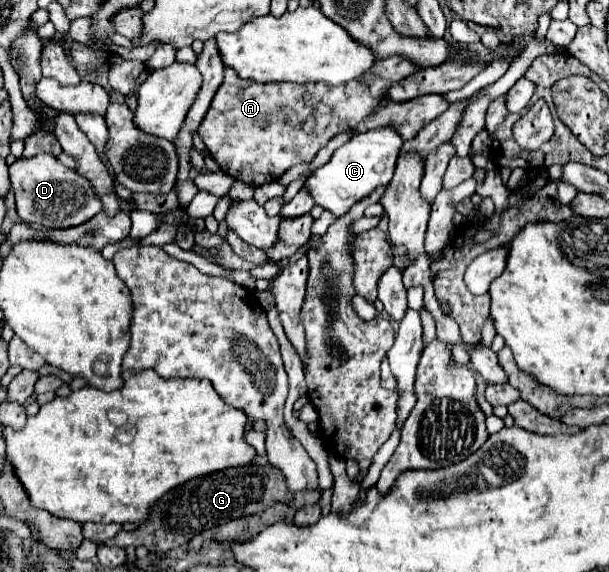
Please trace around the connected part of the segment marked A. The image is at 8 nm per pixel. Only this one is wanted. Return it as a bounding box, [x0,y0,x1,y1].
[199,57,417,187]

